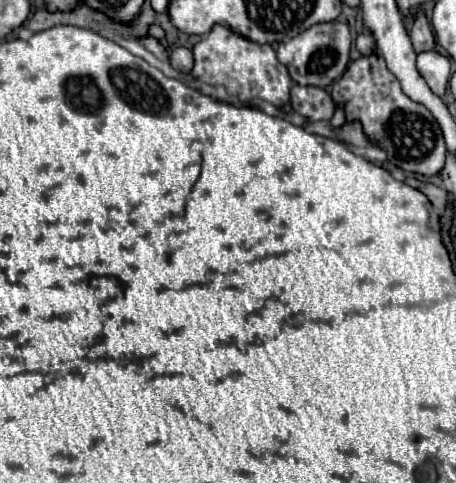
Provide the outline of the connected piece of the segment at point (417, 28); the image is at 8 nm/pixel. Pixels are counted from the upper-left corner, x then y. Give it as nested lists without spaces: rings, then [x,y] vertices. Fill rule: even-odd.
[[[422,12],[414,18],[410,38],[412,38],[412,44],[414,44],[416,52],[424,52],[424,50],[432,50],[434,48],[432,28],[430,28],[430,24],[428,24],[428,20],[426,20],[426,16]]]

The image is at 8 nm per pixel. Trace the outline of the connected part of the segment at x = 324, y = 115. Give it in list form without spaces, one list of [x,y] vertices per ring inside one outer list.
[[[294,84],[290,94],[292,94],[294,112],[304,116],[306,122],[318,122],[318,120],[328,122],[334,116],[336,106],[334,106],[330,94],[326,94],[326,90],[322,90],[322,88],[302,88],[302,86]]]

